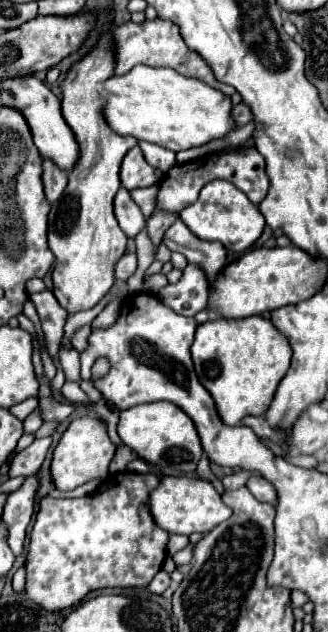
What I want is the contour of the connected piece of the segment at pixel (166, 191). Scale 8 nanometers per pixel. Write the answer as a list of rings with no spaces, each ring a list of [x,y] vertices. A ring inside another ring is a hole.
[[[249,150],[249,154],[207,156],[207,158],[189,162],[189,164],[177,164],[173,170],[169,170],[165,174],[165,178],[159,184],[157,198],[155,198],[155,210],[167,212],[167,214],[179,214],[183,208],[193,204],[199,196],[199,190],[215,178],[223,178],[223,180],[233,182],[241,192],[247,194],[247,198],[253,204],[259,204],[269,190],[269,180],[267,180],[267,174],[265,174],[265,160],[257,150]]]

